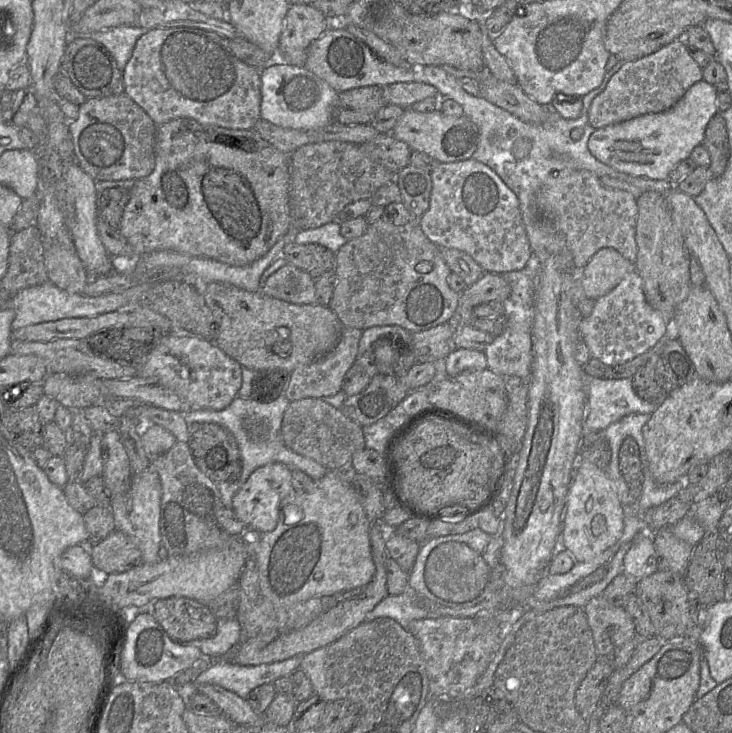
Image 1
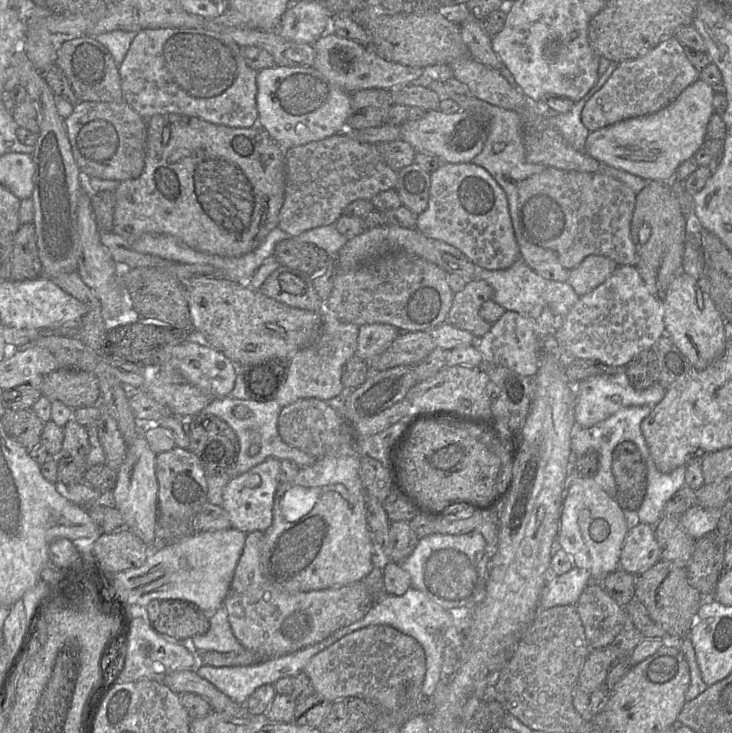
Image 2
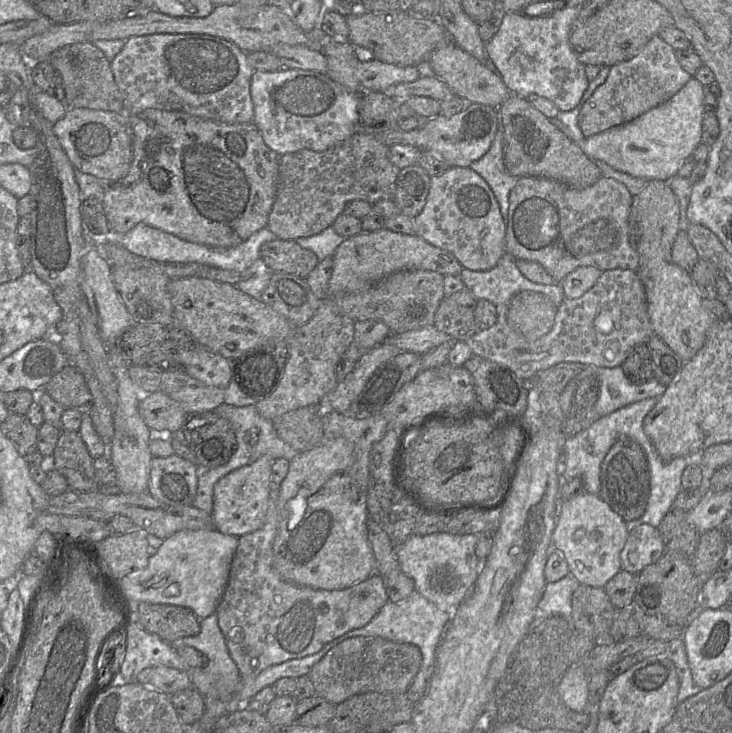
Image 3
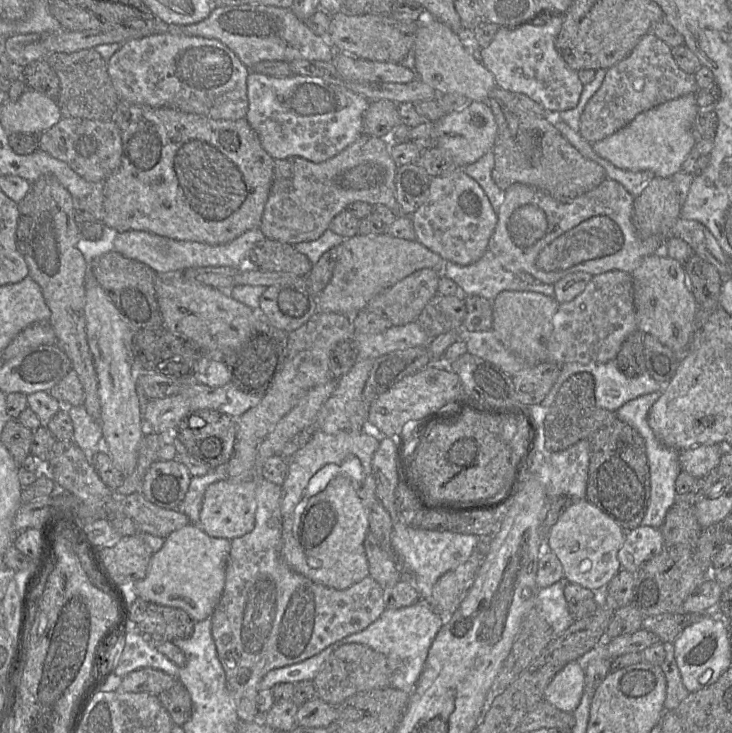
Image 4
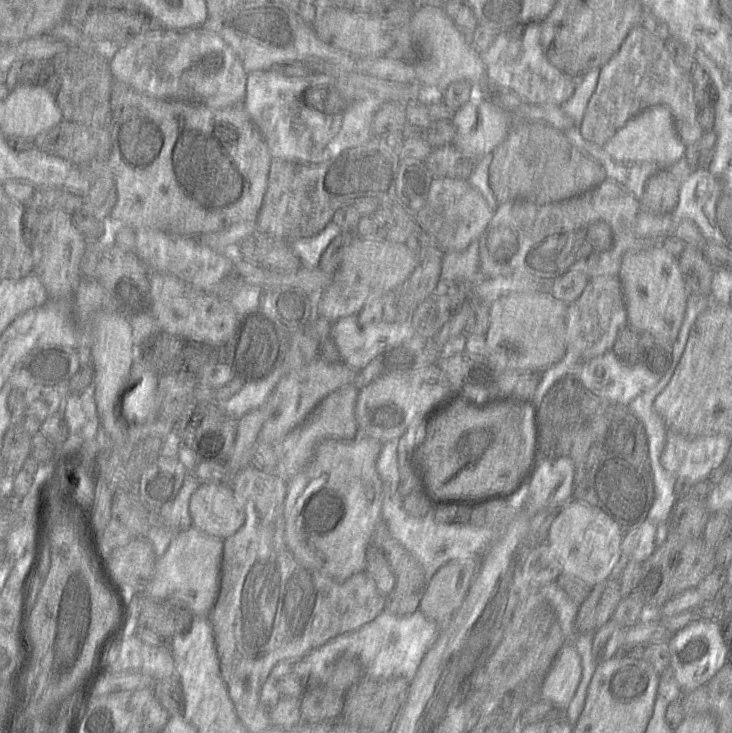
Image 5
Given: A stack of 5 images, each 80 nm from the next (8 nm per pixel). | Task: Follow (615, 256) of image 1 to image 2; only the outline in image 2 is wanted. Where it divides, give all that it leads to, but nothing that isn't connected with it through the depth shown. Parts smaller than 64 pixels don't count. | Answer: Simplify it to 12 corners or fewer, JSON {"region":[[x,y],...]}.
{"region":[[590,255],[570,270],[568,284],[584,296],[618,264]]}

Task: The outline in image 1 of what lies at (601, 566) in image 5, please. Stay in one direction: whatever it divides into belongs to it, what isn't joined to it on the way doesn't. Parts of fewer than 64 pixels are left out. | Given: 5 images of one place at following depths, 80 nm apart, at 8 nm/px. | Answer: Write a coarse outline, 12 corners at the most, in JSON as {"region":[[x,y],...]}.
{"region":[[578,462],[560,548],[589,562],[613,546],[624,510],[607,474]]}

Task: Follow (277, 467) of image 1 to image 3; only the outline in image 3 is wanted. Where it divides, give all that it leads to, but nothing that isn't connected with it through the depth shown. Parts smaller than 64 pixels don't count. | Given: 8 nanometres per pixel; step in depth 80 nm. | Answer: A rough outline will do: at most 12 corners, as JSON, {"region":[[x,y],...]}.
{"region":[[263,455],[214,486],[214,528],[262,528],[275,459]]}

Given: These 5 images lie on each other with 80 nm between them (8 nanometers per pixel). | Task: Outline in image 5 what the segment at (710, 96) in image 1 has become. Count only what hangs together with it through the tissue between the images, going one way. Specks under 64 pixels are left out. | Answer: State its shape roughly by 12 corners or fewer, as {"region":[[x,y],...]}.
{"region":[[652,107],[602,148],[620,163],[667,169],[686,146],[672,114]]}

